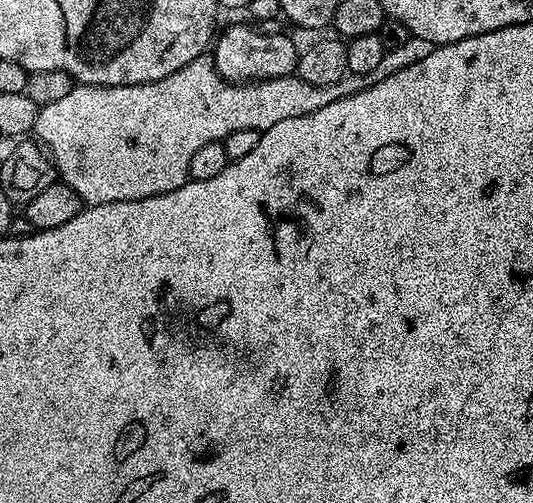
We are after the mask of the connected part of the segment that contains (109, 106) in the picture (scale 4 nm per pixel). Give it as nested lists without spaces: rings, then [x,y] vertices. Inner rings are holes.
[[[409,37],[406,45],[398,45],[398,49],[384,52],[374,73],[349,73],[334,85],[310,85],[310,81],[302,81],[295,73],[277,79],[233,83],[217,73],[215,62],[208,57],[190,61],[190,65],[178,69],[178,73],[170,73],[170,77],[153,83],[139,83],[129,87],[73,85],[66,97],[54,101],[54,105],[39,108],[34,135],[46,148],[55,166],[55,174],[66,185],[70,185],[74,193],[78,193],[81,204],[138,201],[142,197],[170,193],[189,182],[190,161],[204,145],[221,142],[238,129],[268,131],[270,125],[278,125],[278,121],[286,121],[286,117],[306,117],[306,113],[318,113],[318,109],[330,105],[330,101],[350,97],[378,81],[386,81],[386,77],[390,77],[390,73],[398,73],[398,69],[410,69],[410,65],[418,65],[418,61],[430,57],[433,46],[430,41]]]

